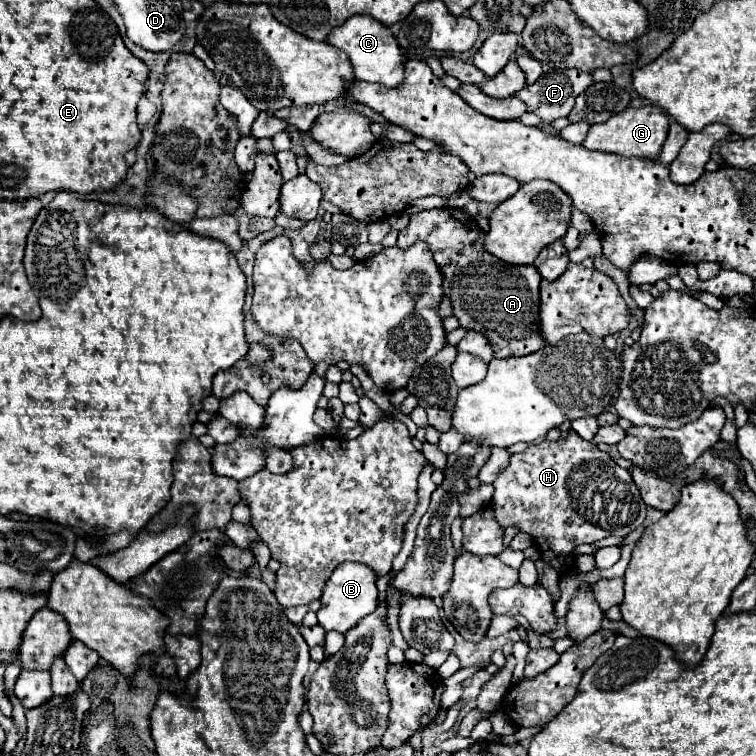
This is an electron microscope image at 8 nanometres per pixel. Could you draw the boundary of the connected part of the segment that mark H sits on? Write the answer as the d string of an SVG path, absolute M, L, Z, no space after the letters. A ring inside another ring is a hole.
M571 431L565 441L541 441L539 445L529 445L523 453L511 455L509 465L497 475L497 479L493 481L493 487L495 487L495 491L493 491L493 511L495 511L497 521L499 521L503 527L519 525L521 531L529 533L529 535L533 537L535 547L541 551L541 559L543 559L549 567L553 567L557 573L565 573L567 569L575 567L575 555L573 555L573 553L575 553L575 549L577 549L579 545L583 545L583 543L595 543L595 541L601 541L601 539L611 537L611 535L629 535L633 529L637 529L637 527L645 521L645 509L647 509L647 505L643 503L643 499L641 499L641 495L639 495L639 491L637 491L633 479L631 479L631 473L629 473L627 469L619 467L619 465L609 457L609 453L599 451L593 443L589 443L589 441L581 439L579 435L575 435L575 431Z

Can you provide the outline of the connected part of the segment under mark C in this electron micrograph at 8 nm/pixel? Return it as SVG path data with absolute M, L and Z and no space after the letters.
M353 15L345 25L337 27L329 35L329 43L347 53L353 63L355 77L367 83L381 83L385 87L399 87L403 83L403 55L389 27L377 23L369 15Z

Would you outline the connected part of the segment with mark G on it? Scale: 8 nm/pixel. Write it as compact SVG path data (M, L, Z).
M657 105L627 107L625 111L607 119L605 123L591 125L583 145L591 151L605 151L605 153L615 153L615 155L623 155L623 157L655 159L661 153L661 147L667 139L667 131L669 131L669 117L661 107L657 107Z

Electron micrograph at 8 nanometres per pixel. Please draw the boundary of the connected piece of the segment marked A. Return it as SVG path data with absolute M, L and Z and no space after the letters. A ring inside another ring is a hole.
M443 207L443 209L429 209L429 211L415 213L411 215L411 225L407 225L403 235L409 235L409 239L413 235L415 241L425 241L431 247L435 263L443 273L443 293L451 297L455 317L461 321L461 327L487 335L497 359L529 355L547 345L539 335L539 283L541 283L539 271L533 265L515 267L503 263L501 259L487 253L483 247L485 233L465 211Z

